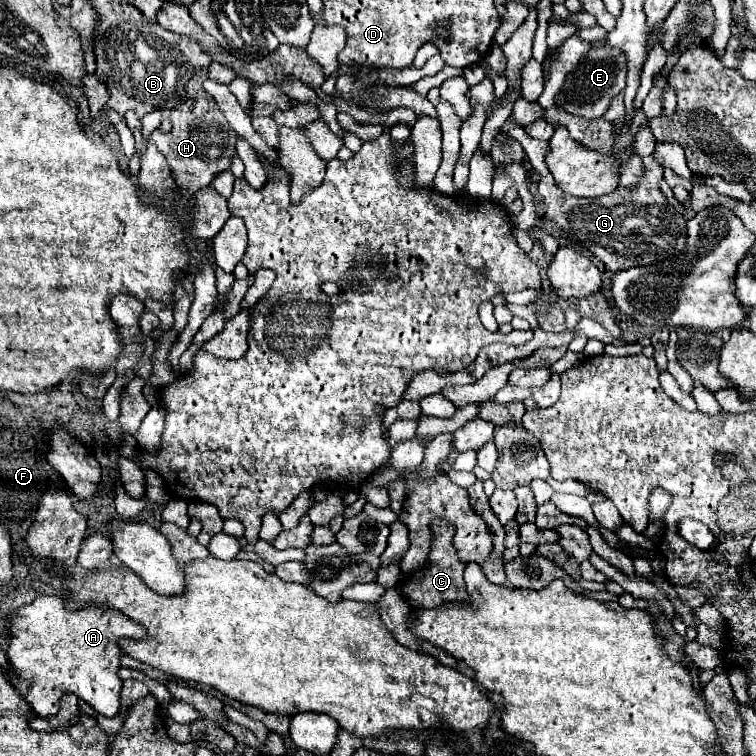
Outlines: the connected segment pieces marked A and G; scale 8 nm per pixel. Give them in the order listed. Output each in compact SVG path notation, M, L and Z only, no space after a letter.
M38 596L32 604L18 608L14 614L10 614L10 632L12 640L8 646L8 660L12 664L14 676L20 678L18 682L14 682L14 688L24 696L24 700L28 700L28 704L34 708L38 716L54 716L58 712L60 698L64 694L74 694L80 700L88 702L100 716L114 718L120 712L120 690L122 690L122 680L118 676L120 670L118 662L122 658L122 650L118 648L118 640L146 638L142 626L132 624L120 612L96 606L88 606L82 610L68 610L64 606L62 596Z
M510 118L502 126L514 136L524 152L532 170L540 176L538 182L538 196L546 206L546 218L558 224L572 242L584 246L586 254L602 262L610 272L634 268L634 266L648 266L662 262L664 258L678 256L686 250L686 218L680 214L660 192L658 182L663 179L664 168L654 160L654 156L646 156L644 160L644 180L634 188L618 188L610 194L598 198L574 198L560 192L548 172L546 154L550 152L550 144L544 140L530 138L524 128L518 128Z

